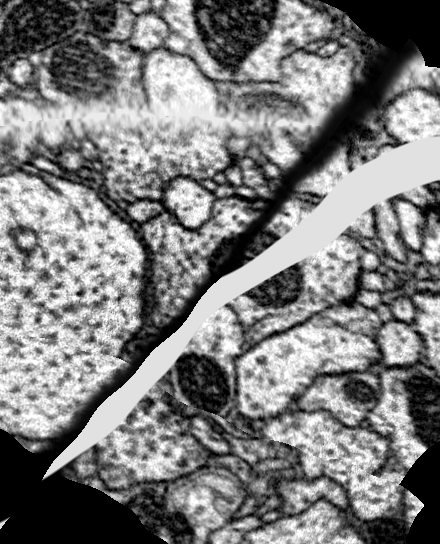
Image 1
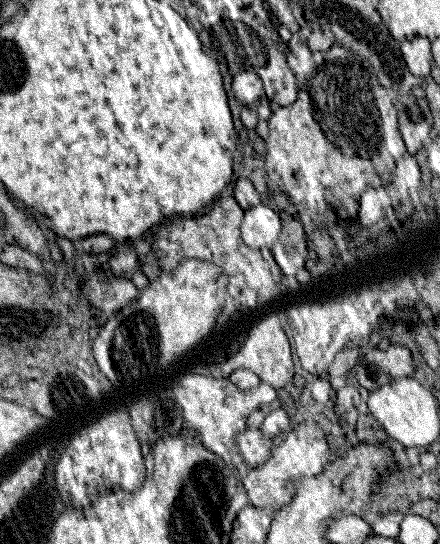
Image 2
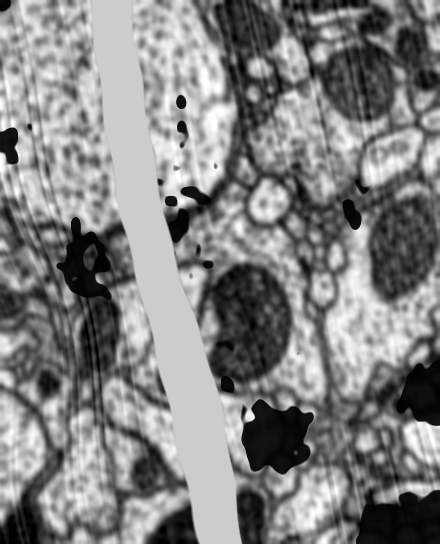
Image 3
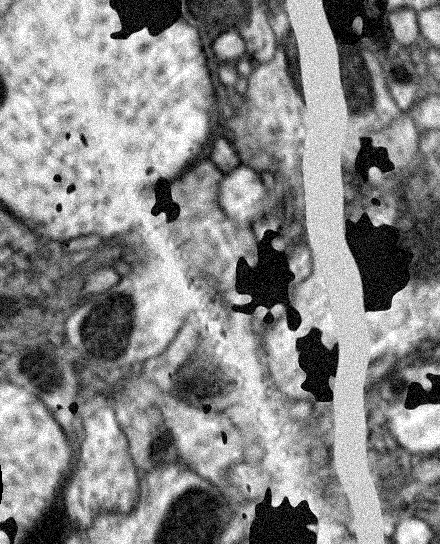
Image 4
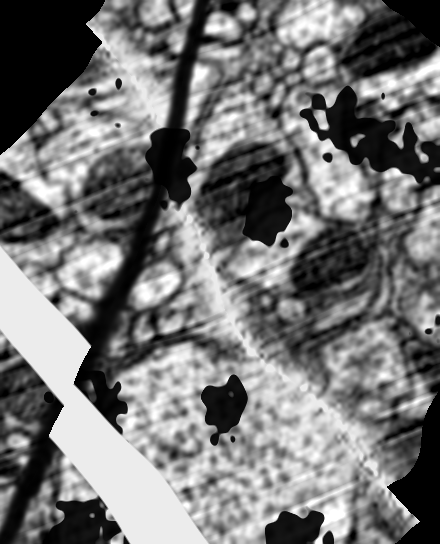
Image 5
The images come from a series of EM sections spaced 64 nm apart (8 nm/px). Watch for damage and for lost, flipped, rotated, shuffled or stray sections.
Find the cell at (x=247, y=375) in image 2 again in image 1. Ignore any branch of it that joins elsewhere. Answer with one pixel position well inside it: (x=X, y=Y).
(x=366, y=297)

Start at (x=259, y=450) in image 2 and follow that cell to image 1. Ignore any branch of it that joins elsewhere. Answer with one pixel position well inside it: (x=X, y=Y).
(x=400, y=343)

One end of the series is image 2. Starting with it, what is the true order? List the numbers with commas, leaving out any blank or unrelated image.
2, 4, 3, 5, 1

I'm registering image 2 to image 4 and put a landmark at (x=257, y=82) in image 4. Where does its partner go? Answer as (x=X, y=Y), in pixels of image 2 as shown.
(x=277, y=124)

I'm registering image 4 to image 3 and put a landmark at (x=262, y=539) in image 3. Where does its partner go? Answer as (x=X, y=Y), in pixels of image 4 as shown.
(x=214, y=539)

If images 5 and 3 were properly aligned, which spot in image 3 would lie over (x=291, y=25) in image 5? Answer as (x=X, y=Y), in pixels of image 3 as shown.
(x=319, y=488)

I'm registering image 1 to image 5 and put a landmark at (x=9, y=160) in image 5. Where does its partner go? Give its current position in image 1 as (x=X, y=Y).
(x=289, y=18)

